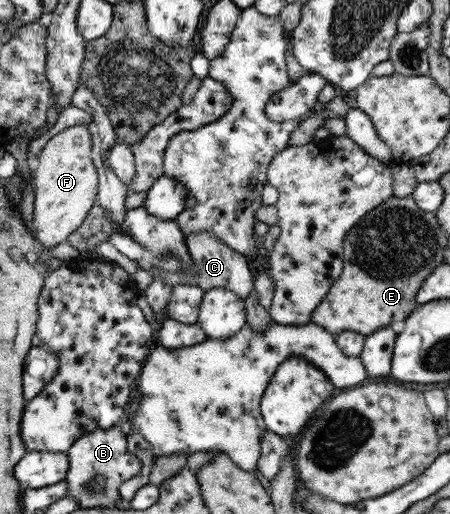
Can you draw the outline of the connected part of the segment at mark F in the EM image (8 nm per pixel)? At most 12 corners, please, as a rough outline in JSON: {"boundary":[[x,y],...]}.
{"boundary":[[79,121],[37,156],[26,228],[47,251],[95,206],[92,139]]}

